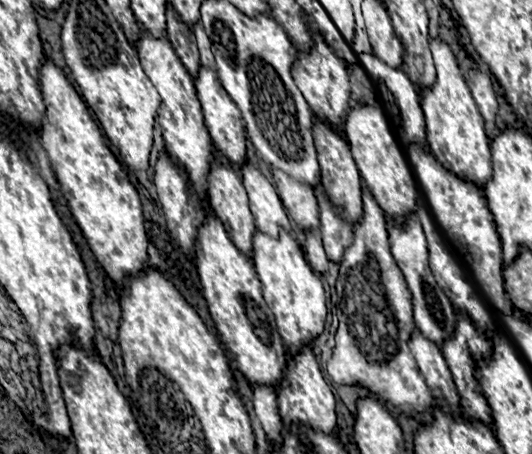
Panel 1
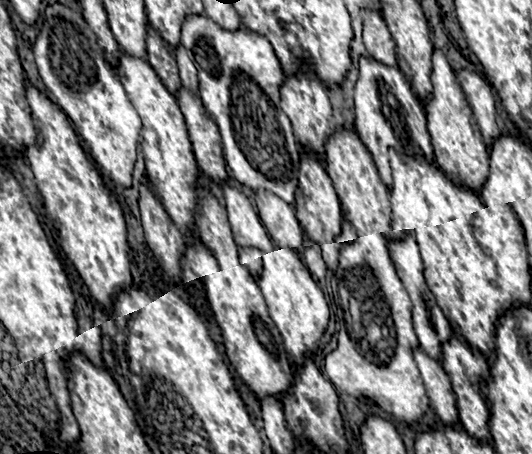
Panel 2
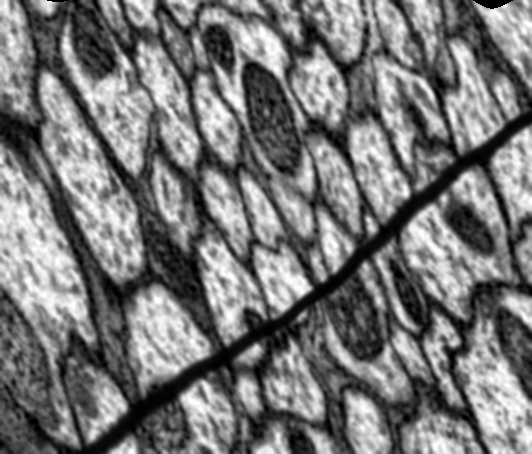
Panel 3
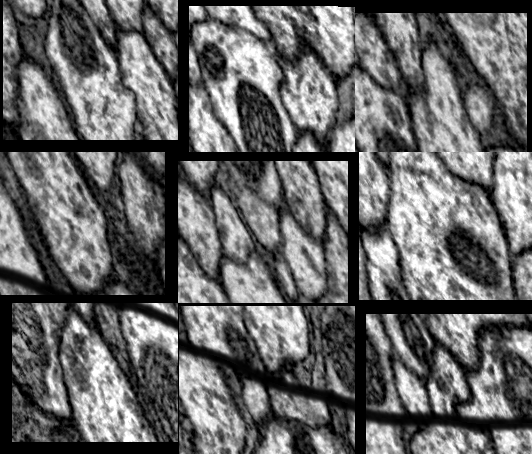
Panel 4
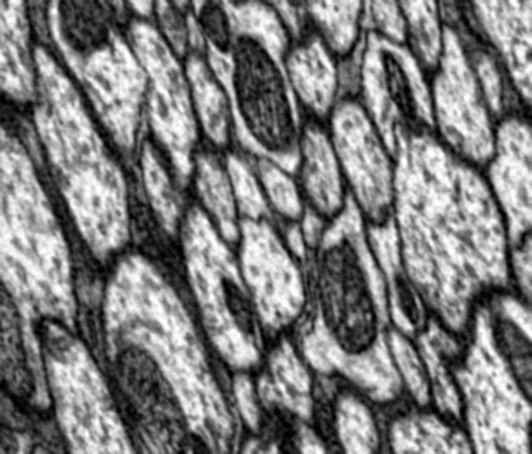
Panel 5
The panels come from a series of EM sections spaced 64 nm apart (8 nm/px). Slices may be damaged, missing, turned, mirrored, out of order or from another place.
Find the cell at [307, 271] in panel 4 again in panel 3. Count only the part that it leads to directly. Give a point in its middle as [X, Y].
[340, 247]

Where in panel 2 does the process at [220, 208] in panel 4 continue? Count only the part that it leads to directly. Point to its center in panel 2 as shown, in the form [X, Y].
[248, 233]

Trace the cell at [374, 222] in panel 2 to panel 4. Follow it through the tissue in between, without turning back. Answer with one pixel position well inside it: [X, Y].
[363, 181]

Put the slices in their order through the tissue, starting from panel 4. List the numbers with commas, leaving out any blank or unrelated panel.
4, 3, 1, 5, 2

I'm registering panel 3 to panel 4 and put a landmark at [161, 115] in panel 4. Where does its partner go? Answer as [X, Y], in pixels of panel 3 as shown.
[177, 109]

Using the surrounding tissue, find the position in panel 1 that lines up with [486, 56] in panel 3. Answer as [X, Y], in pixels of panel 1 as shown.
[467, 54]

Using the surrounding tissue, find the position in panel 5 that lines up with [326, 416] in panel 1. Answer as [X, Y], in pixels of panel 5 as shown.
[304, 398]

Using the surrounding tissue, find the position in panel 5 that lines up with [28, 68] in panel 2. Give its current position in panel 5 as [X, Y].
[37, 32]

